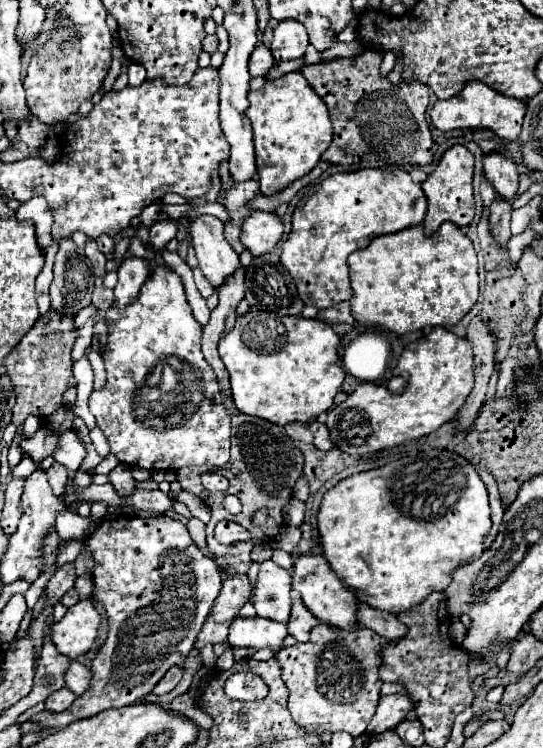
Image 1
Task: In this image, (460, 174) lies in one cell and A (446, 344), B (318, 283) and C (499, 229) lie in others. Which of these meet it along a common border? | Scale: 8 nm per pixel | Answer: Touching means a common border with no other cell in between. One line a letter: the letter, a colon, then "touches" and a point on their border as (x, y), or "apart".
A: apart
B: touches (426, 202)
C: apart

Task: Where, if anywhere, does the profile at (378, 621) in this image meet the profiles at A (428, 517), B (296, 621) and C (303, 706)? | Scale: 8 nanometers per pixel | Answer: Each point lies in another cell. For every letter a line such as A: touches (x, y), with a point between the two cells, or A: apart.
A: touches (379, 608)
B: apart
C: touches (372, 630)

